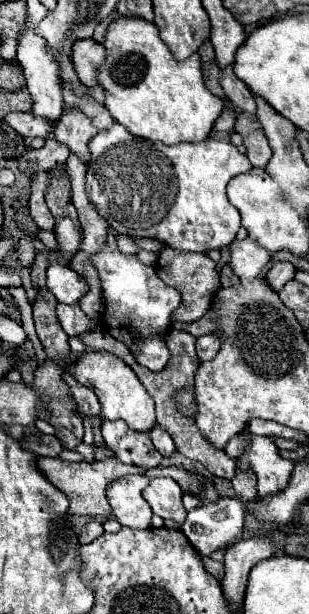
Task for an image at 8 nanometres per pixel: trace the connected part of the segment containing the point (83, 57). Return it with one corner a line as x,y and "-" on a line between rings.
77,40
73,44
73,66
79,76
79,80
93,92
95,88
101,88
97,84
97,70
105,62
105,48
97,44
95,40

